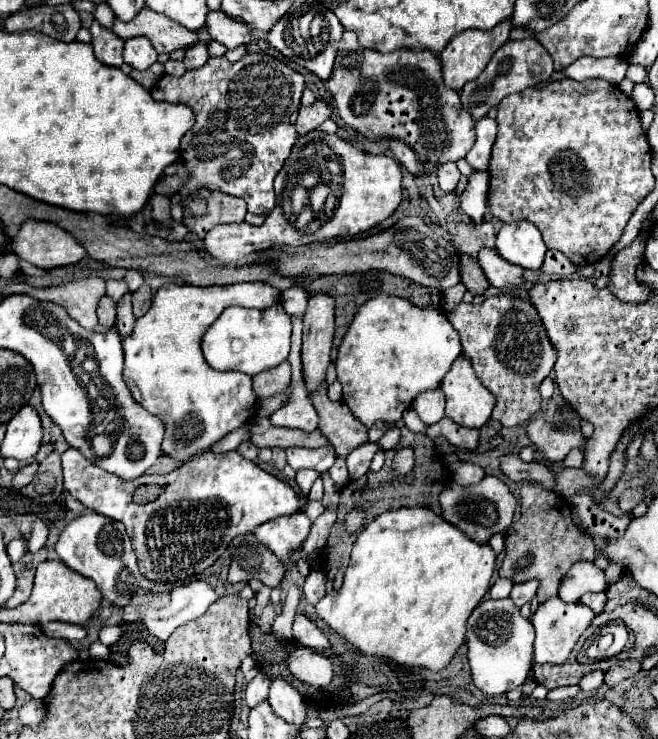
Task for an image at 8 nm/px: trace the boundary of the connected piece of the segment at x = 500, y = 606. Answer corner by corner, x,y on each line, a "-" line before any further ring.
509,597
487,599
477,605
467,621
467,659
473,683
485,695
503,695
515,687
521,687
529,679
533,667
533,639
535,629
531,619
525,619

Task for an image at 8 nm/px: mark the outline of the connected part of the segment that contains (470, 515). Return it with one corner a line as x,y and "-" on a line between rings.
487,475
483,481
469,485
469,487
463,487
459,483
449,483
439,495
439,505
443,509
441,517
445,521
449,521
457,529
461,529
475,543
487,545
493,535
505,533
507,527
511,525
515,507
517,507
517,499
499,477

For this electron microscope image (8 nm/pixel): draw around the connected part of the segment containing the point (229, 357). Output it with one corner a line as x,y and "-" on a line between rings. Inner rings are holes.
279,303
263,311
245,309
245,307
229,307
209,327
201,345
203,345
205,359
213,369
241,371
253,377
287,359
289,337
291,337
291,317
285,313
285,309

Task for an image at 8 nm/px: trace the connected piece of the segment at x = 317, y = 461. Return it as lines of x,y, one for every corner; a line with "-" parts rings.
331,447
321,449
287,449
287,463
299,471
299,469
315,469
317,473
327,471
335,463
335,455

